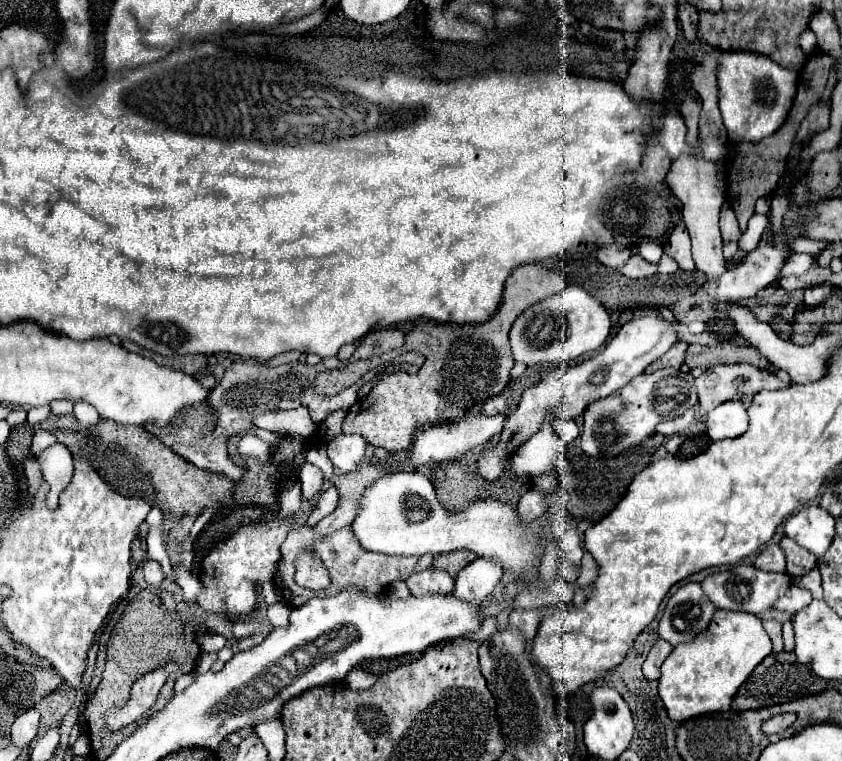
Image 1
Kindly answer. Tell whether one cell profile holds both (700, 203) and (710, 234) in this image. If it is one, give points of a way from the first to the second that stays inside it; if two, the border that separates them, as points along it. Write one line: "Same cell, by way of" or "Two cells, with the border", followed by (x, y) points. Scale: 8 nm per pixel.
Same cell, by way of (703, 219)

